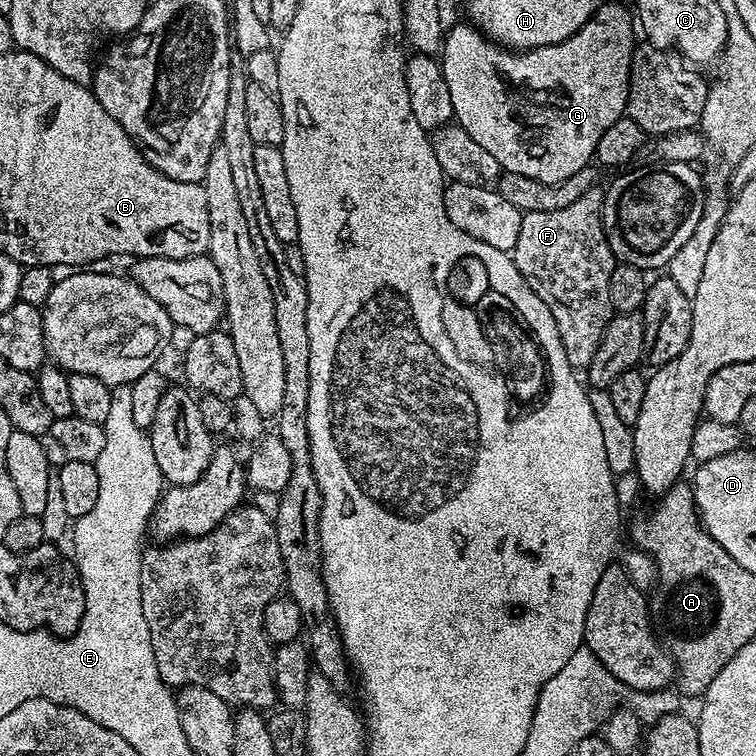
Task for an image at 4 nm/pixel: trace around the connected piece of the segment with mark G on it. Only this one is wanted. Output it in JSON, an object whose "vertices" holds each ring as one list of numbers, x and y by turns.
{"vertices":[[601,3,595,16,569,40,541,48,513,50,493,44,479,28,459,22,442,40,440,68,450,90,455,123,478,146,494,154,505,173,525,175,548,184,562,183,593,163,598,138,625,115,630,99,628,74,632,70,634,20,620,4]]}

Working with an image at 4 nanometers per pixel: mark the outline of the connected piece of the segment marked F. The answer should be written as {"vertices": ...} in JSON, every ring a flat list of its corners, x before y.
{"vertices":[[595,186,562,209,548,213,525,212,522,230,518,230,518,242,512,247,510,255,528,283,540,291,542,302,546,302,550,314,554,314,556,329,564,347,563,355,568,356,573,364,569,365,576,370,587,369,608,328,608,321,614,315,610,302,610,274,616,269,618,261,604,233,604,192]]}

